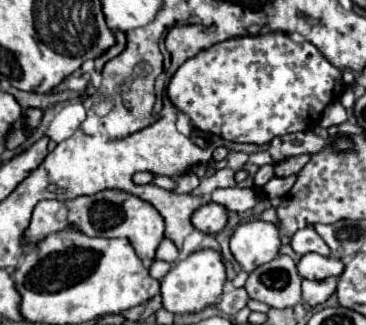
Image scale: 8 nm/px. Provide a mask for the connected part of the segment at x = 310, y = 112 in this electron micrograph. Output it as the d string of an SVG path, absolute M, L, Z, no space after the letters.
M274 31L266 35L226 39L190 57L170 79L168 99L180 113L190 117L192 127L198 131L234 143L270 145L270 139L278 135L314 129L326 105L332 99L340 99L344 91L342 71L336 69L310 41L294 43L288 33Z

